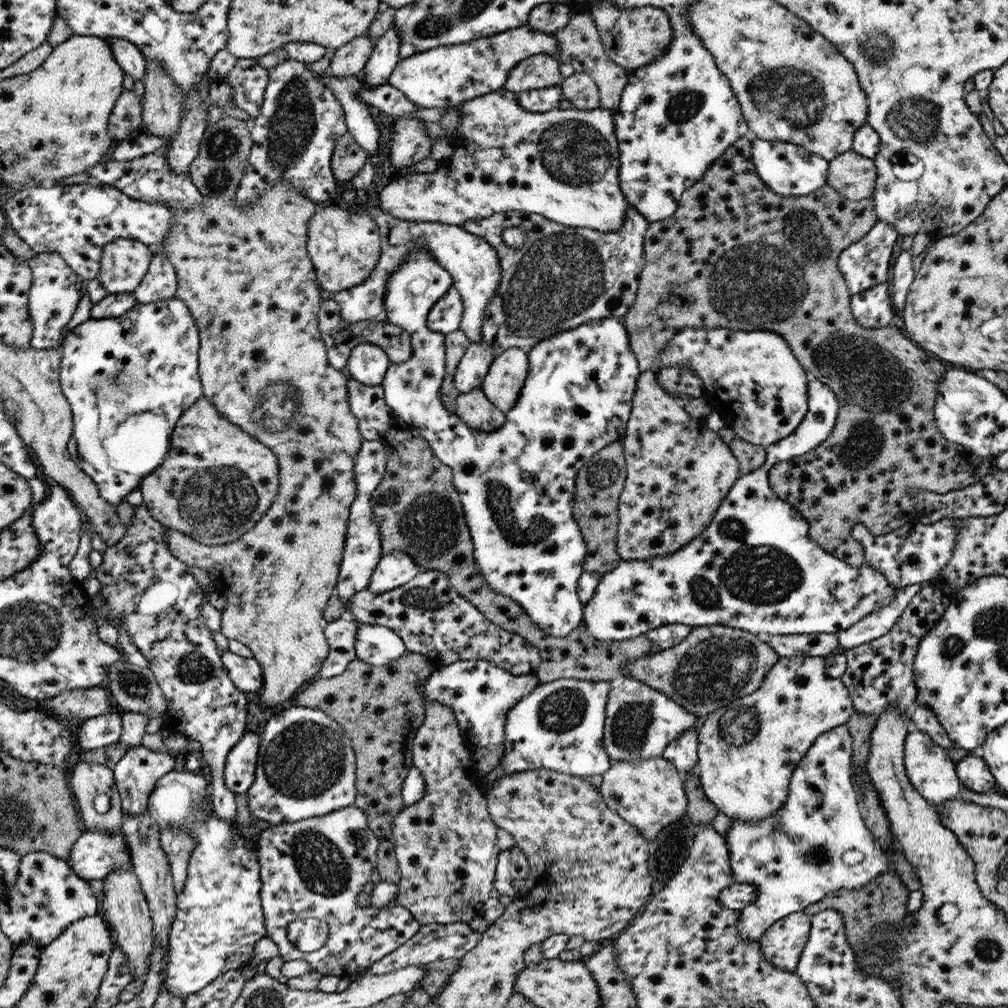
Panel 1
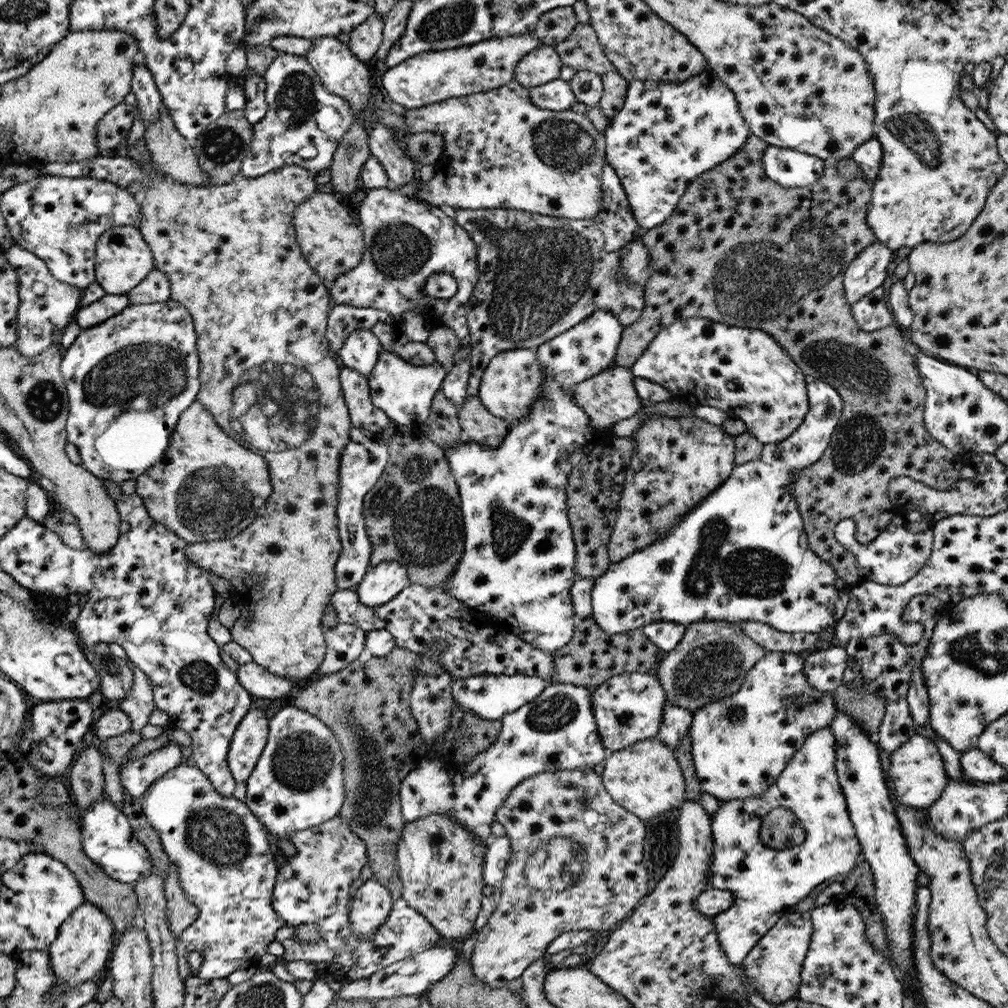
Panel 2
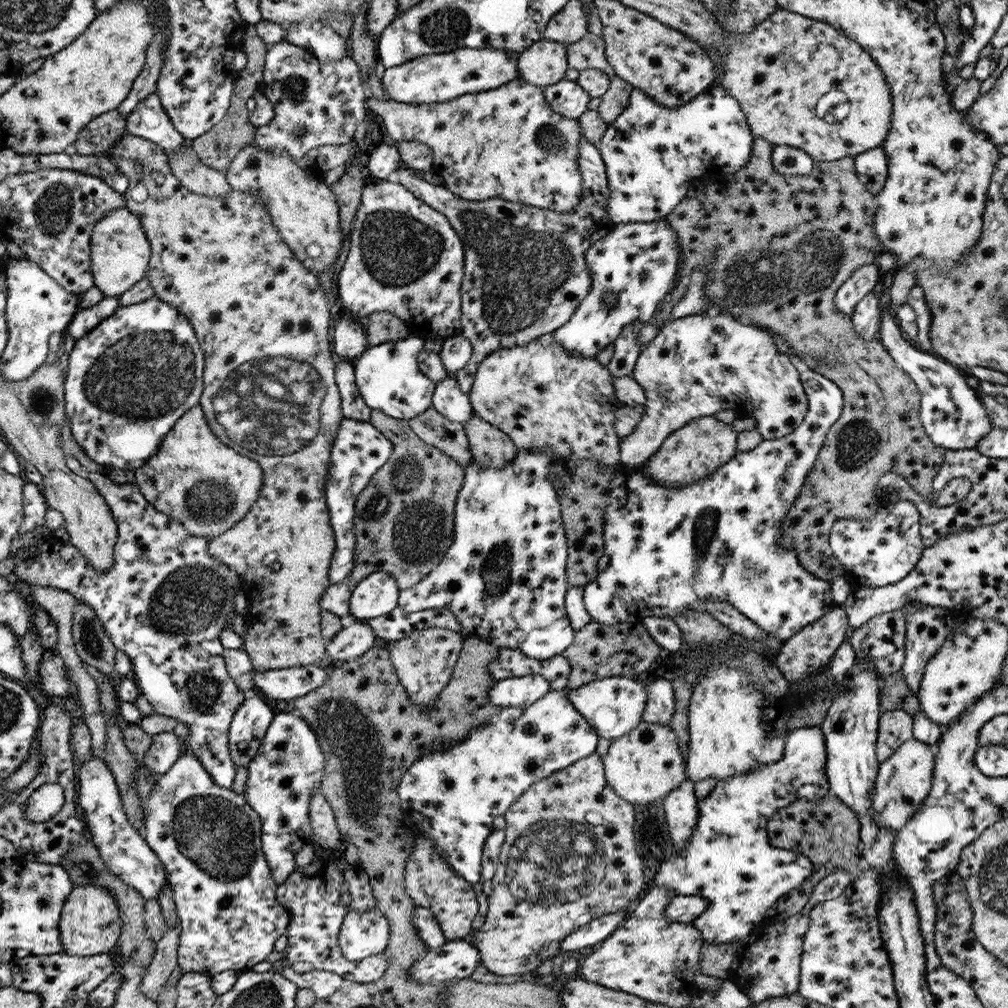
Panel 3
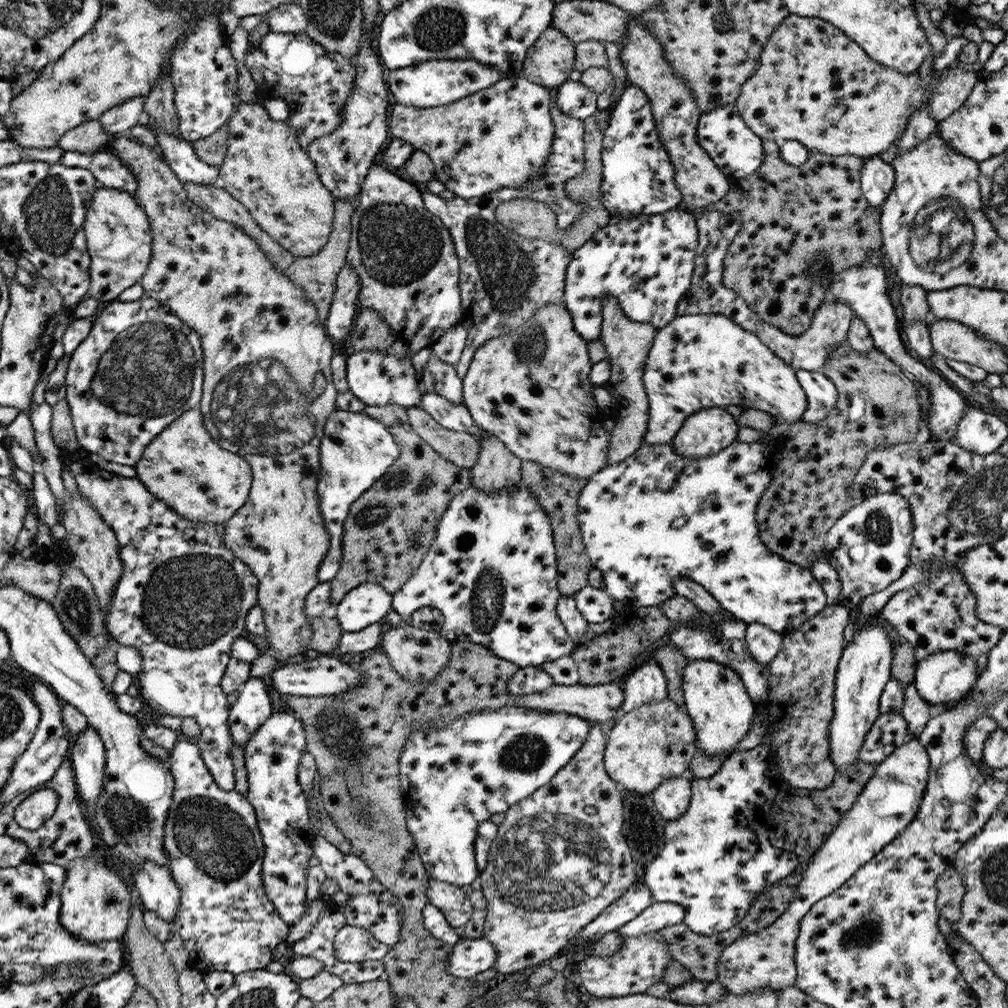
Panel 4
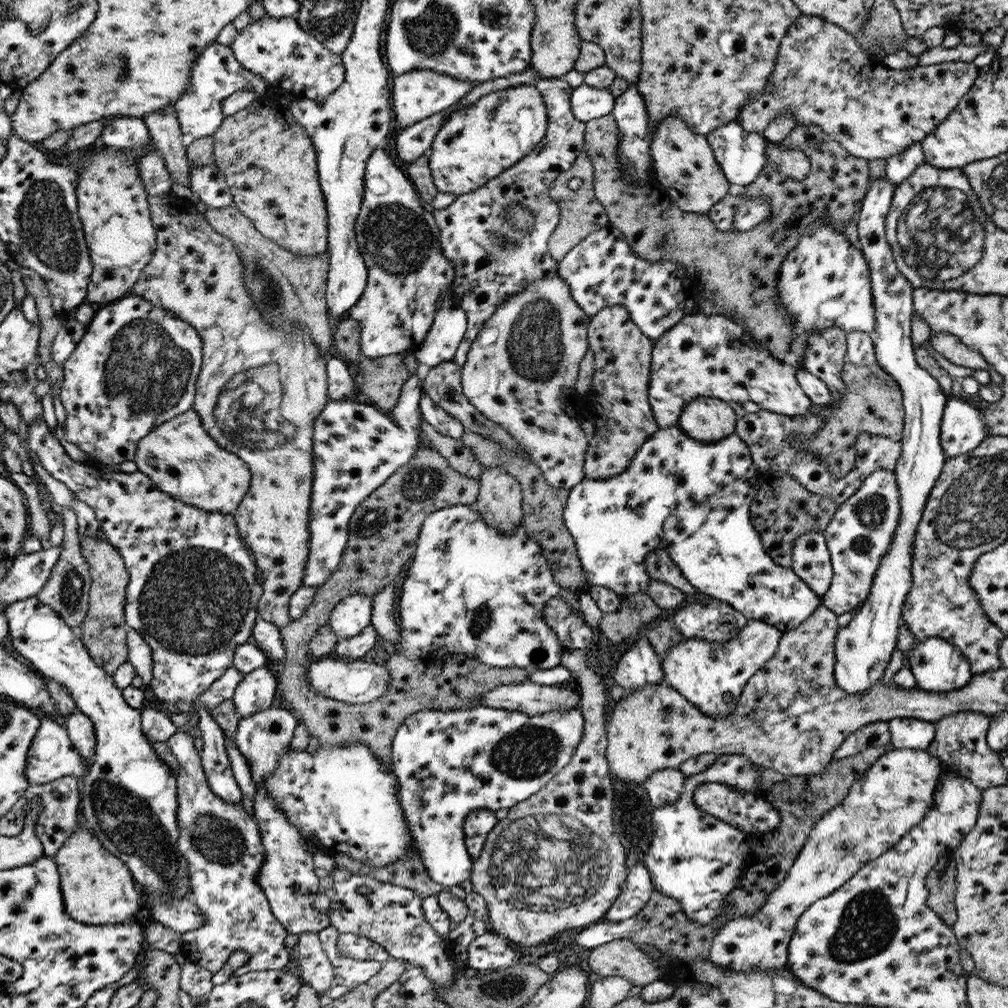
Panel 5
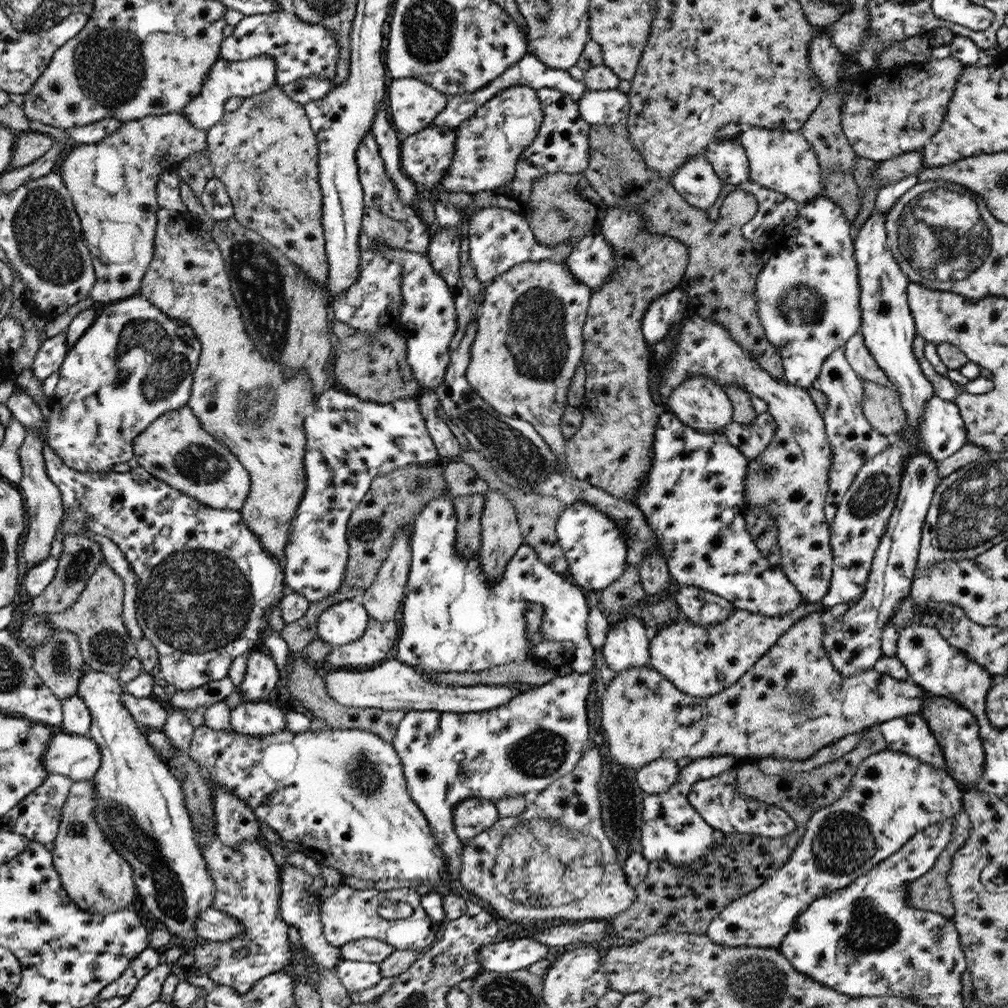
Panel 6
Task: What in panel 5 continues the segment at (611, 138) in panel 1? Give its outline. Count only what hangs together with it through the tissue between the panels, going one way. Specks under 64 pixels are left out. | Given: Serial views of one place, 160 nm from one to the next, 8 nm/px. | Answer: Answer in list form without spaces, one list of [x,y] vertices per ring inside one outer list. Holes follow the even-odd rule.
[[[535,84],[509,86],[490,91],[465,107],[454,109],[441,124],[428,150],[429,167],[436,188],[454,196],[468,194],[500,176],[540,144],[546,135],[549,116],[541,93]]]

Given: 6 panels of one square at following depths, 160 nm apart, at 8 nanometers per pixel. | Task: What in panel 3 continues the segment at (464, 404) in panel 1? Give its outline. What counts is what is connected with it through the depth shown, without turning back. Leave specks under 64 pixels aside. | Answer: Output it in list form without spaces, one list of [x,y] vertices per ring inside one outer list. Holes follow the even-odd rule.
[[[472,415],[463,427],[470,443],[473,459],[480,468],[500,470],[514,460],[518,449],[513,440],[499,428],[476,415]]]

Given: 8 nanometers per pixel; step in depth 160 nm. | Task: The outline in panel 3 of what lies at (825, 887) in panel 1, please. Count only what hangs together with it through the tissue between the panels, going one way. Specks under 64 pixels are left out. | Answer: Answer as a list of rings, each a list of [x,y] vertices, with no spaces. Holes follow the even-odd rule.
[[[819,726],[798,728],[786,737],[785,753],[778,762],[763,764],[750,773],[735,774],[728,780],[720,780],[710,795],[698,802],[696,831],[692,833],[688,845],[680,851],[680,856],[672,856],[668,862],[662,864],[654,882],[676,896],[702,896],[706,900],[708,908],[692,922],[705,942],[724,944],[744,940],[740,944],[744,946],[754,934],[758,934],[757,927],[765,922],[765,914],[770,907],[792,888],[802,886],[802,882],[815,871],[815,864],[806,860],[802,852],[796,854],[771,846],[768,843],[766,826],[769,818],[779,808],[801,798],[821,800],[830,793],[825,769],[826,751],[825,734]]]

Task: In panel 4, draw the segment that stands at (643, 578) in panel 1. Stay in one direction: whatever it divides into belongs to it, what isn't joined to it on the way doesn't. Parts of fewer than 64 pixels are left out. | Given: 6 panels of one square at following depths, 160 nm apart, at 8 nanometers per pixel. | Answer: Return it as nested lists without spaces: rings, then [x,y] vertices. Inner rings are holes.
[[[798,370],[796,377],[807,397],[807,410],[803,421],[812,425],[820,424],[828,413],[836,410],[839,395],[836,385],[822,372]],[[735,440],[729,444],[724,450],[705,456],[704,458],[687,458],[683,454],[676,454],[671,447],[671,442],[664,444],[650,444],[640,447],[632,456],[622,460],[618,464],[606,465],[604,469],[596,472],[596,475],[588,478],[584,488],[581,489],[579,500],[577,500],[577,519],[583,536],[585,551],[592,561],[593,568],[597,568],[602,572],[604,587],[595,588],[589,584],[582,587],[575,594],[575,603],[582,617],[589,623],[601,623],[608,619],[615,618],[613,602],[622,602],[627,609],[628,614],[642,612],[645,607],[662,606],[665,600],[677,594],[674,590],[673,580],[675,578],[686,578],[701,584],[721,605],[722,608],[734,617],[750,623],[758,623],[765,627],[771,628],[779,632],[782,636],[788,636],[800,628],[804,622],[810,620],[816,614],[820,613],[826,606],[828,601],[824,589],[820,583],[811,575],[808,568],[784,560],[780,555],[768,550],[758,536],[758,526],[754,526],[754,514],[756,514],[756,504],[760,502],[760,497],[764,494],[764,490],[768,488],[771,481],[771,472],[775,470],[777,461],[780,459],[778,442],[774,442],[774,446],[770,450],[766,446],[762,447],[760,441],[755,443]],[[684,516],[686,524],[676,528],[674,520]]]

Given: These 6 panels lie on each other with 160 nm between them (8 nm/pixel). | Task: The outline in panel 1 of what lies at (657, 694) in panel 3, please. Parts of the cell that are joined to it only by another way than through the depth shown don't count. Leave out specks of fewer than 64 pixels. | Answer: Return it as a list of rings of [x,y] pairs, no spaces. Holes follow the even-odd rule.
[[[698,727],[687,730],[664,749],[663,759],[671,762],[682,774],[697,770]]]

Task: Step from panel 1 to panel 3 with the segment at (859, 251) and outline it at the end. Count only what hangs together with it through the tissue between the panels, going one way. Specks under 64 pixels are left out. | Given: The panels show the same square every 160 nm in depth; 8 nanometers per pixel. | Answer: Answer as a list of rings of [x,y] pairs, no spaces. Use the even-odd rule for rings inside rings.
[[[876,262],[857,268],[837,290],[834,299],[837,311],[850,316],[860,300],[878,284],[879,273]]]

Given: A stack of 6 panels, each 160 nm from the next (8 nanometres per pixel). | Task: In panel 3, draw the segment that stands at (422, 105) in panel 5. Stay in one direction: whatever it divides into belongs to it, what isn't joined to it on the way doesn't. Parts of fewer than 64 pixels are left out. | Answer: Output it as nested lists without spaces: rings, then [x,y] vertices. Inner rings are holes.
[[[463,48],[454,52],[424,55],[385,69],[381,81],[386,98],[406,104],[443,103],[456,97],[498,88],[519,77],[519,54],[493,48]]]

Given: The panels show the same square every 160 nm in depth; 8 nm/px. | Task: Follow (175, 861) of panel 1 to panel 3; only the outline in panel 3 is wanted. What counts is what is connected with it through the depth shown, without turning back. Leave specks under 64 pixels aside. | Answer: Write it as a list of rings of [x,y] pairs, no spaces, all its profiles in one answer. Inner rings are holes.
[[[180,925],[167,927],[166,934],[156,942],[158,951],[152,959],[152,964],[147,968],[147,974],[144,975],[143,983],[140,985],[142,992],[157,1002],[160,1001],[164,984],[177,966],[180,931]]]

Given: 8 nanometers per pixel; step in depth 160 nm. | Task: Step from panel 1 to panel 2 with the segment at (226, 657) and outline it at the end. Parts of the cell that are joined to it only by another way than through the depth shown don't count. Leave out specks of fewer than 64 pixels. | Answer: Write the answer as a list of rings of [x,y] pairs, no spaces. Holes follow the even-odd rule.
[[[253,660],[239,665],[236,672],[243,687],[259,698],[280,698],[299,686],[298,681],[276,676]]]

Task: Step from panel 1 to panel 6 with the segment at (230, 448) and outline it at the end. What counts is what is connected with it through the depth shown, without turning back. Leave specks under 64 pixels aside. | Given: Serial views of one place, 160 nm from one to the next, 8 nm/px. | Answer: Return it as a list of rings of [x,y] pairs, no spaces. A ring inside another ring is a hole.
[[[187,405],[166,413],[147,427],[142,435],[136,436],[134,451],[140,467],[166,481],[172,489],[195,497],[204,505],[223,511],[239,511],[250,496],[251,476],[247,468],[235,453],[207,432],[194,410]]]

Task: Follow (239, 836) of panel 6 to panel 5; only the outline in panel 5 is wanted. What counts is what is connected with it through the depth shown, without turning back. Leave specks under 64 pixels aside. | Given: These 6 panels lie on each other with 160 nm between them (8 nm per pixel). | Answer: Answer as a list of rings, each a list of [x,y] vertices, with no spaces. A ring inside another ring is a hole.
[[[198,706],[196,714],[199,717],[197,726],[203,738],[199,755],[202,757],[208,784],[211,785],[212,792],[215,792],[225,803],[237,805],[242,791],[238,788],[238,783],[230,770],[230,760],[224,746],[225,734],[216,724],[211,709]]]

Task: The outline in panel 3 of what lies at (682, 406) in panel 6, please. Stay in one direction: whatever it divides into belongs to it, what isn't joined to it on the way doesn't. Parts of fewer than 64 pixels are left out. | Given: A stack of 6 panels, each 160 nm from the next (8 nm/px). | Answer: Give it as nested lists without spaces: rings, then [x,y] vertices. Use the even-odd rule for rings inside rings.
[[[701,416],[672,432],[658,450],[644,462],[646,475],[665,486],[692,484],[714,473],[737,453],[737,432],[715,416]]]

